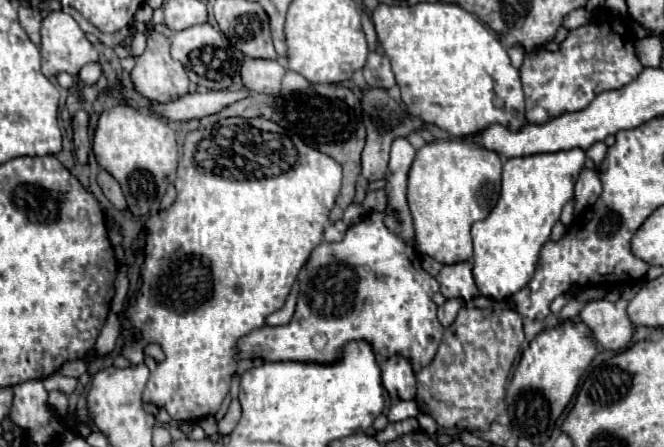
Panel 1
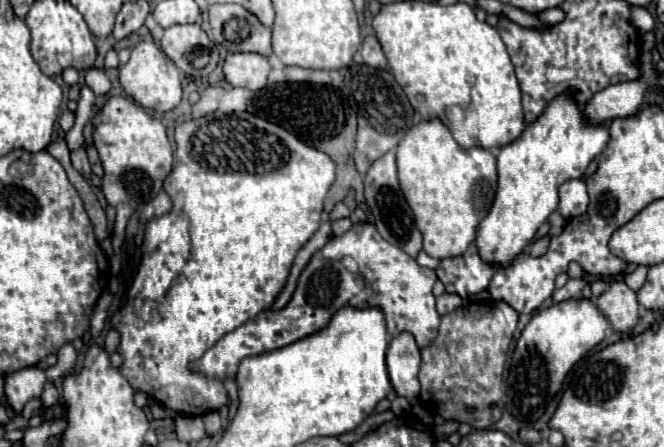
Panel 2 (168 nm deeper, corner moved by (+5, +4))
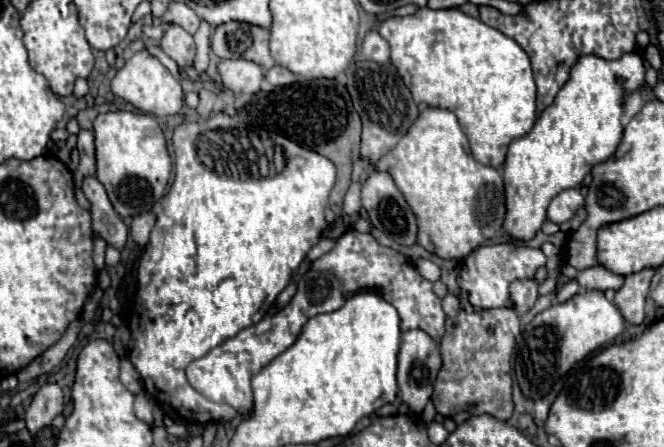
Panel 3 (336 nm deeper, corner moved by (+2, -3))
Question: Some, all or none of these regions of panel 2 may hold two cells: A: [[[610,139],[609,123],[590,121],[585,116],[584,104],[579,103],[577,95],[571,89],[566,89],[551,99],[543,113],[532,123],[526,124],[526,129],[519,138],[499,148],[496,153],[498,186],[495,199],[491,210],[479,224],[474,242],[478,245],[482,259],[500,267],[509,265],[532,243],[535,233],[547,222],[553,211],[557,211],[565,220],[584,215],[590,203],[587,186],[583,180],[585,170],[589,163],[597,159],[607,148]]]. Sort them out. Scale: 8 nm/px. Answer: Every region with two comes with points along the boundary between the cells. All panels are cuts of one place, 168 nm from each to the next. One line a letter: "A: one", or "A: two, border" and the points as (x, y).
A: two, border (582, 179), (580, 177), (570, 178), (558, 188), (557, 210)

